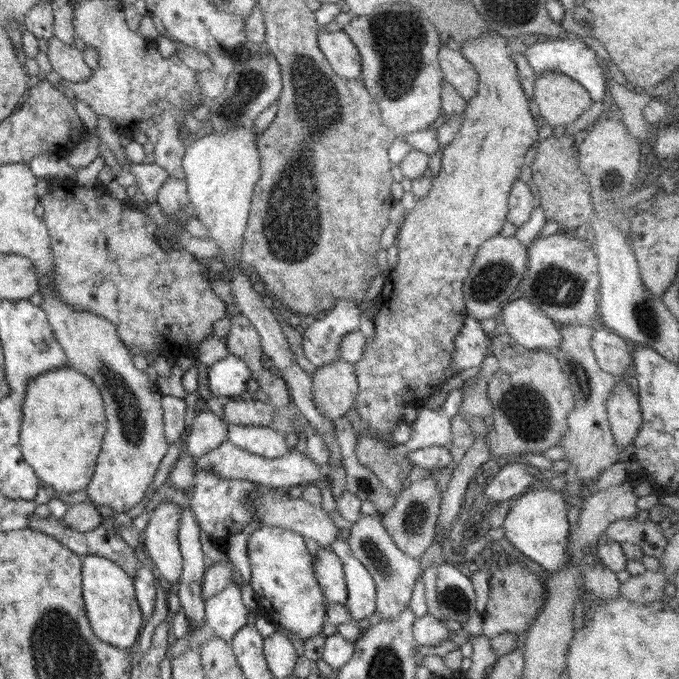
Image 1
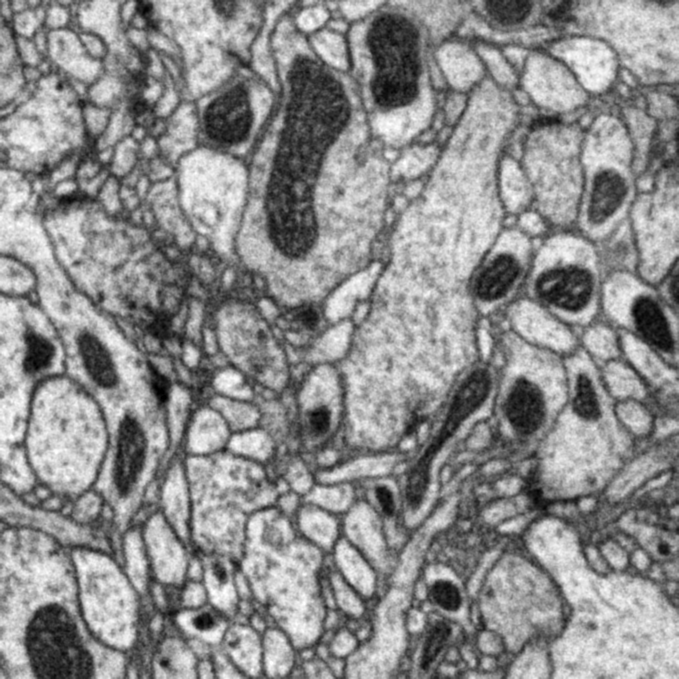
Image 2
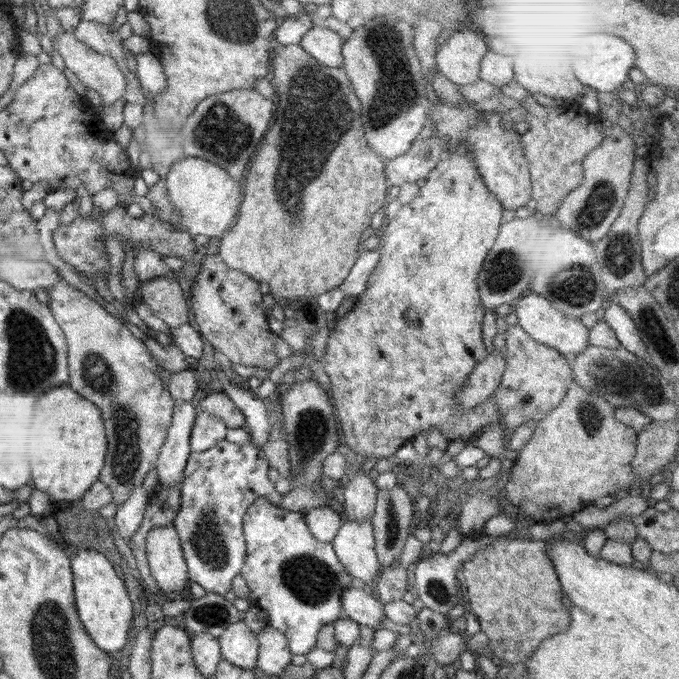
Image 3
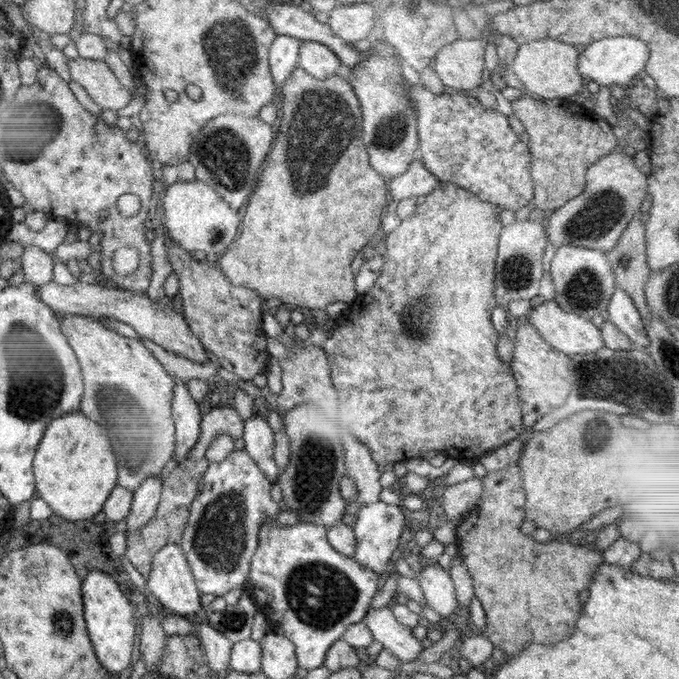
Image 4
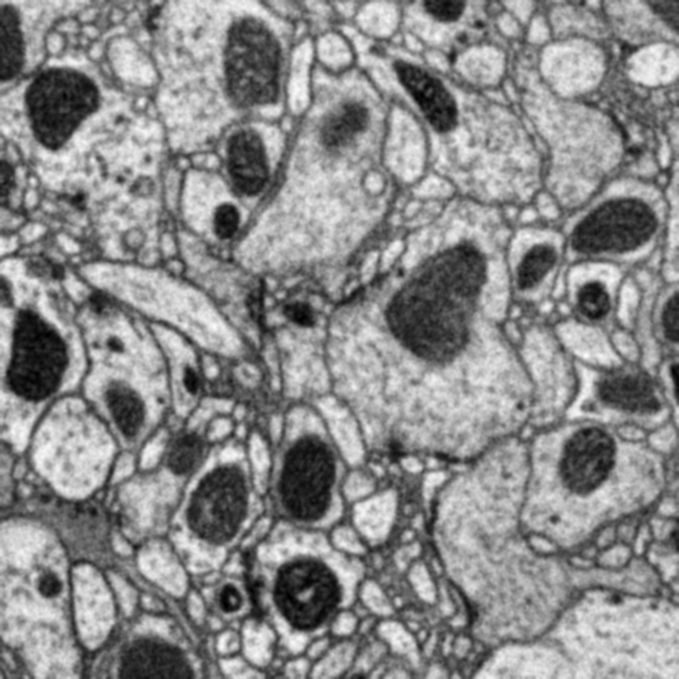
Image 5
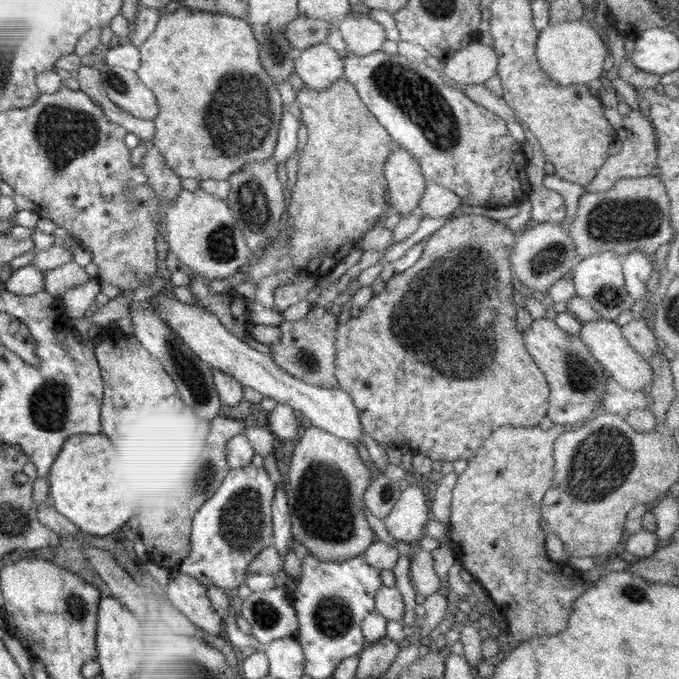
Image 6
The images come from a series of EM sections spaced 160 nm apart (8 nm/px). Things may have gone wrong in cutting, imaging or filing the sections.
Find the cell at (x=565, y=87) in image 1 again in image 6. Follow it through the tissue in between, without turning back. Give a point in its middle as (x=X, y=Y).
(x=572, y=53)

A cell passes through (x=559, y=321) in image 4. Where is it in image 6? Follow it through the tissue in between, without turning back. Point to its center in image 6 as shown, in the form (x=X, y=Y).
(x=606, y=341)

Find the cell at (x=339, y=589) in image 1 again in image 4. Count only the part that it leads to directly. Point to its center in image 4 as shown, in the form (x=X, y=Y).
(x=386, y=630)

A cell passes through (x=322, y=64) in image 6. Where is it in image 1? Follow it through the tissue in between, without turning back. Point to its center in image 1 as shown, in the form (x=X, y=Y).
(x=340, y=52)

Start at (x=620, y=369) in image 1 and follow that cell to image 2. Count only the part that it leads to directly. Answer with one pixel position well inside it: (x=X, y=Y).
(x=598, y=340)

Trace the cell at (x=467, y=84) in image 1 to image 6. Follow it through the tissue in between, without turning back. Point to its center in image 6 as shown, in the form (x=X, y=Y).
(x=474, y=64)

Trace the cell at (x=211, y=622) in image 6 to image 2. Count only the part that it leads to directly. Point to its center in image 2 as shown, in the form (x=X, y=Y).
(x=169, y=561)

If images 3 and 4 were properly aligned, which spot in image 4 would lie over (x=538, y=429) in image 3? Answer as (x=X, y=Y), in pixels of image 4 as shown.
(x=547, y=438)

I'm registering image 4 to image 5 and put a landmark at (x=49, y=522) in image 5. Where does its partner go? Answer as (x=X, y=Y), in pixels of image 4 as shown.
(x=55, y=545)

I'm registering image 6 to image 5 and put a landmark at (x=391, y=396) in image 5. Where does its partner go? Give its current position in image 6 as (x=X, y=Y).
(x=407, y=408)

